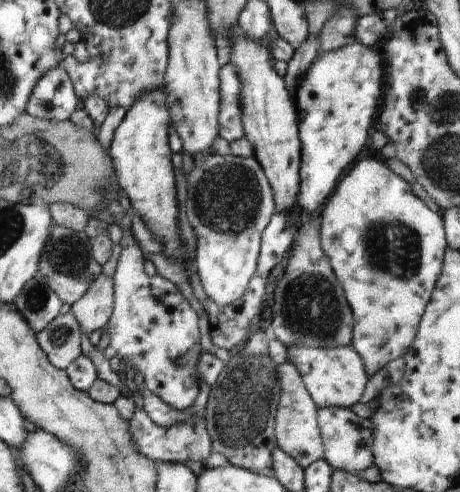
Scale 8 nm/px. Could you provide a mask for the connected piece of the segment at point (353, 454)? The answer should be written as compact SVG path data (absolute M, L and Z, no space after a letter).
M324 406L319 410L319 426L322 430L323 446L325 453L323 458L336 470L359 475L366 468L374 465L372 452L372 428L370 420L359 417L352 409L334 408Z

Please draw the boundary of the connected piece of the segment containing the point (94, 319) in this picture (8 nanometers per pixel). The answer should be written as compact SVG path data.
M101 273L87 293L70 308L84 334L89 335L102 326L106 327L113 313L112 300L115 300L112 296L112 277Z

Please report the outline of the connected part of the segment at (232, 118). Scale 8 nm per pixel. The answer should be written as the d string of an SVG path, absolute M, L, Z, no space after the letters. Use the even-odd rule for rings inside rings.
M227 63L220 73L222 79L222 108L219 112L219 137L226 142L246 136L243 129L243 79L234 64Z

